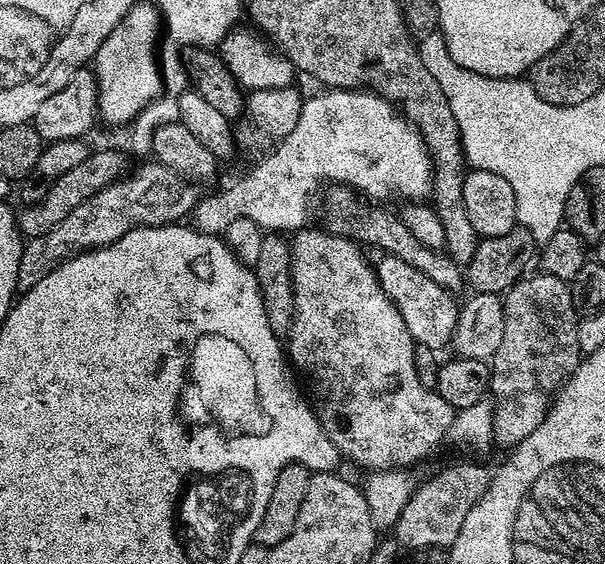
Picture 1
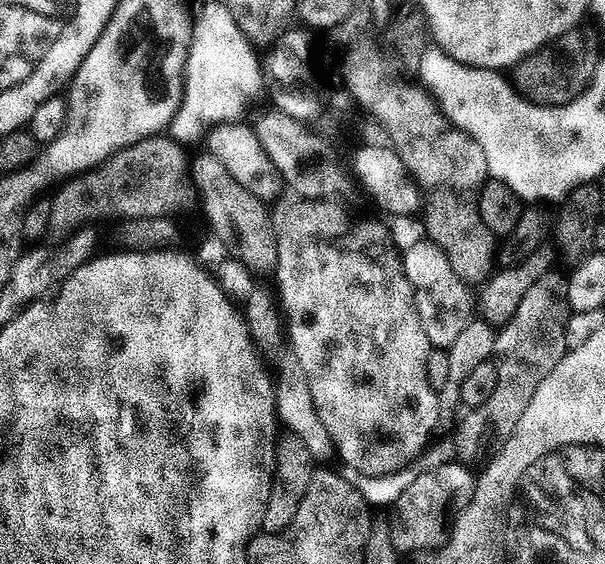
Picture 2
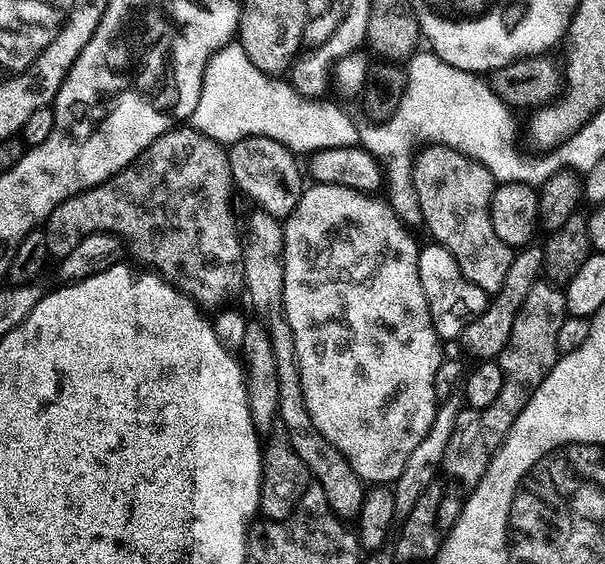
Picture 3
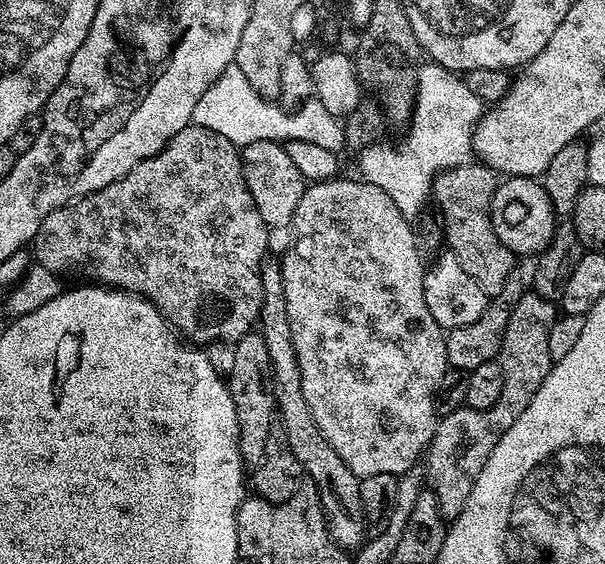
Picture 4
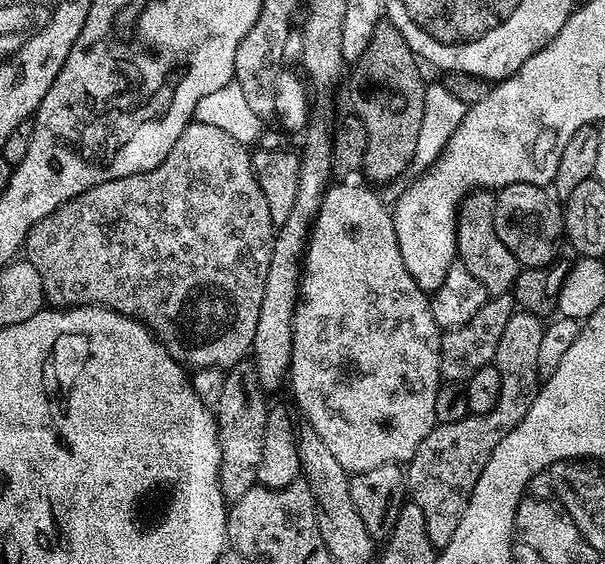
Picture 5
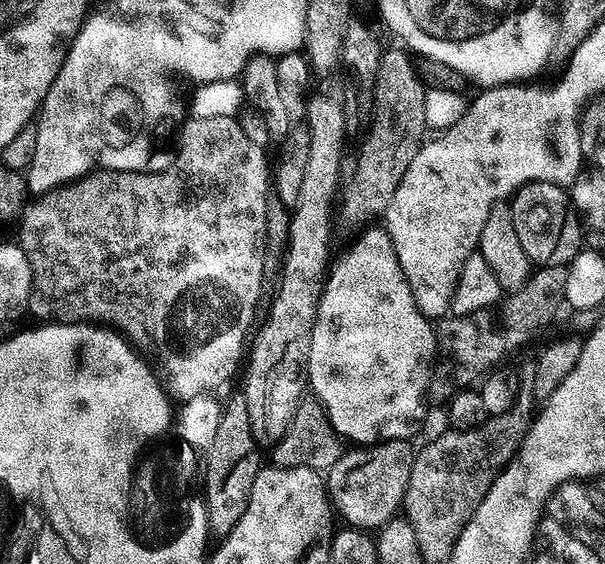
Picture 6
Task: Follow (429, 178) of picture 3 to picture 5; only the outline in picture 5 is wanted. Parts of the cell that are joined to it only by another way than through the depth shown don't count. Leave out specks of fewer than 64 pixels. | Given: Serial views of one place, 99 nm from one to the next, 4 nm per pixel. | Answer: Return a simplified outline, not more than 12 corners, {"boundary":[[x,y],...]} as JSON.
{"boundary":[[495,191],[464,197],[456,254],[489,297],[522,266],[494,230]]}

